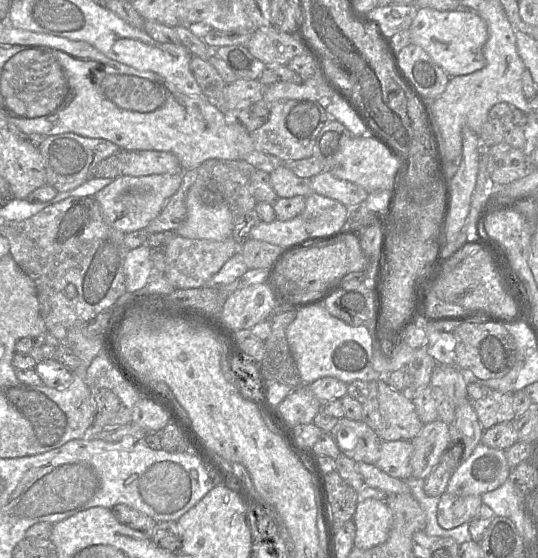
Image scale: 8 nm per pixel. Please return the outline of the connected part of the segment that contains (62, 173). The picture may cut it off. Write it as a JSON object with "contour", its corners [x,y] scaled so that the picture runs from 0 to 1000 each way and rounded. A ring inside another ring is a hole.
{"contour":[[[139,238],[87,244],[71,263],[82,289],[87,330],[106,344],[139,339],[165,323],[177,299],[193,285],[221,272],[216,258],[188,247],[162,247]]]}

